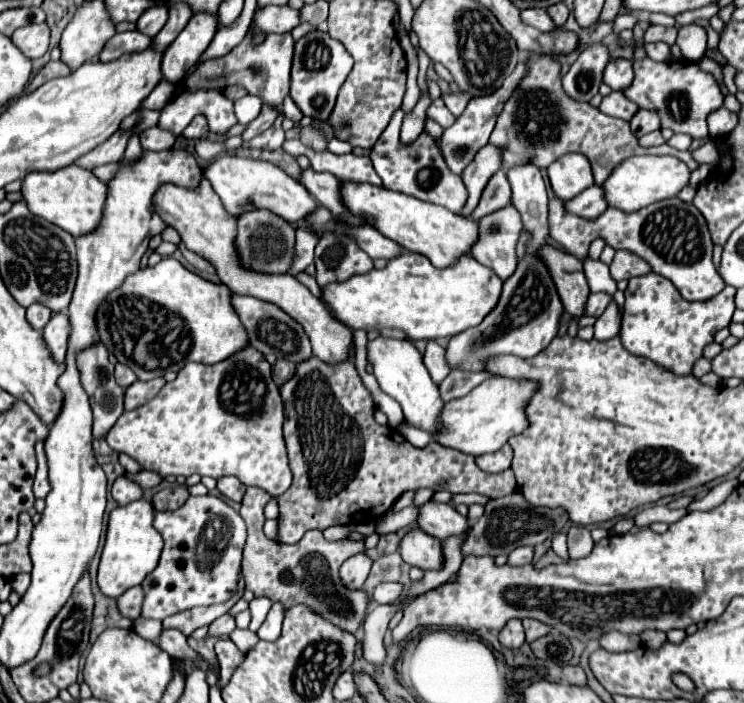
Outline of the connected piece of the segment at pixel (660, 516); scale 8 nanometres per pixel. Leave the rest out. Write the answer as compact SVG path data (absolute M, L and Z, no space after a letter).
M651 506L651 508L645 508L641 512L637 512L633 516L633 522L637 528L645 528L653 522L667 522L667 524L673 524L677 518L681 518L685 514L685 510L671 510L667 506Z

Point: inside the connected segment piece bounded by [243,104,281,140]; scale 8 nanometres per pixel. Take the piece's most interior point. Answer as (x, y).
(268, 114)

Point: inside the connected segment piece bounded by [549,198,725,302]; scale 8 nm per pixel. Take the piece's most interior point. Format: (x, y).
(671, 235)

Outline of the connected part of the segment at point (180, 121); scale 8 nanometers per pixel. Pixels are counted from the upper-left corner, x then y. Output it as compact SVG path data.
M201 88L183 90L173 100L169 100L161 110L159 126L179 136L197 114L203 114L207 118L209 132L217 136L225 136L227 130L237 124L233 102L223 94L223 90Z

